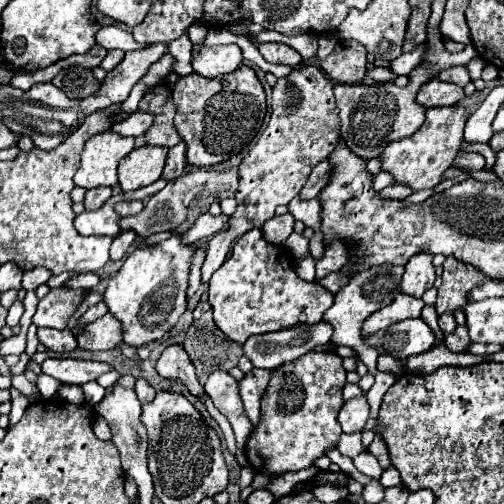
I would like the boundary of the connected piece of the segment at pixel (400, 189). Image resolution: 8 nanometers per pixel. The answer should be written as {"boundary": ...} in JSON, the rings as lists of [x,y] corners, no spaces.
{"boundary":[[[403,184],[388,186],[380,190],[380,195],[384,199],[404,199],[412,193],[412,189]]]}

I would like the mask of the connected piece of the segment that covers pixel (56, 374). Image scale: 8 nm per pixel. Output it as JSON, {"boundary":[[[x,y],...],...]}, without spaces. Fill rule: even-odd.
{"boundary":[[[46,359],[42,363],[42,373],[70,385],[84,385],[96,381],[100,375],[112,371],[108,363],[98,361],[78,361],[78,359]]]}

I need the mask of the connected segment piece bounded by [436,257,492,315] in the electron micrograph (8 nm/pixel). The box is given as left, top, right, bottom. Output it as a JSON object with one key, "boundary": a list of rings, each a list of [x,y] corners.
{"boundary":[[[446,257],[442,265],[442,285],[438,287],[438,299],[436,299],[436,313],[454,313],[456,309],[464,309],[470,299],[468,293],[486,281],[492,281],[486,273],[482,273],[478,267],[472,267],[468,263],[456,261],[456,257]]]}

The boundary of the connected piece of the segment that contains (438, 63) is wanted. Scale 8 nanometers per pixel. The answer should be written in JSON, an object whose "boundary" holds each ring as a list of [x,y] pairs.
{"boundary":[[[434,39],[432,49],[434,49],[432,55],[428,55],[428,59],[424,59],[422,67],[416,67],[416,71],[412,71],[410,83],[404,89],[398,89],[392,83],[372,83],[372,85],[336,83],[334,85],[334,97],[336,97],[336,105],[340,109],[340,123],[342,123],[340,133],[356,155],[360,155],[364,159],[374,159],[374,157],[382,155],[382,151],[388,143],[410,137],[418,127],[422,127],[424,117],[426,117],[426,109],[416,103],[416,93],[422,87],[422,83],[436,77],[442,69],[448,69],[452,65],[468,65],[470,59],[478,57],[478,51],[472,43],[462,53],[448,53],[444,49],[444,45],[436,43],[436,39]]]}

